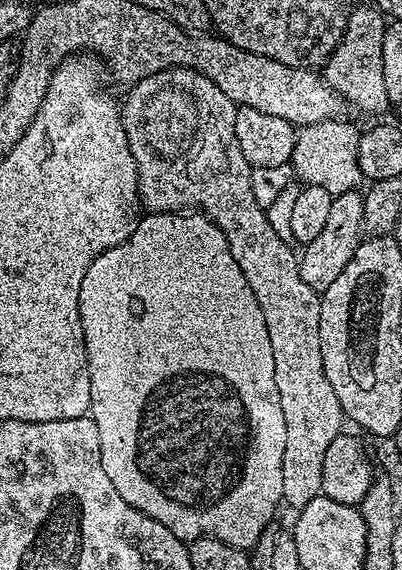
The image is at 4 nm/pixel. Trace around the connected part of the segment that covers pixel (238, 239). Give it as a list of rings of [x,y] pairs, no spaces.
[[[167,68],[165,72],[157,72],[151,76],[144,77],[129,89],[126,96],[126,104],[121,105],[120,115],[122,125],[128,138],[128,146],[132,150],[132,158],[136,158],[138,167],[138,199],[143,209],[155,212],[182,212],[183,210],[201,210],[209,216],[210,221],[219,228],[232,250],[232,258],[236,258],[236,266],[248,278],[248,286],[252,286],[252,294],[256,294],[256,302],[260,302],[260,310],[264,314],[264,326],[268,326],[268,342],[272,342],[272,362],[276,366],[276,390],[280,394],[280,410],[284,410],[284,426],[286,427],[286,441],[284,442],[284,466],[282,467],[282,498],[288,505],[291,504],[294,510],[301,510],[312,502],[322,491],[322,471],[324,470],[324,453],[328,451],[328,446],[332,446],[332,438],[343,435],[344,417],[340,398],[336,398],[336,390],[332,390],[332,382],[324,374],[324,358],[320,354],[320,306],[322,298],[319,293],[312,290],[300,278],[300,266],[298,265],[300,256],[297,251],[293,252],[291,245],[280,239],[272,225],[266,217],[266,208],[257,204],[256,197],[252,192],[251,166],[244,158],[240,150],[240,142],[236,142],[236,114],[238,108],[233,100],[228,98],[203,72],[193,72],[191,68]]]

